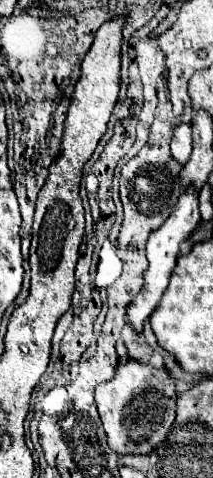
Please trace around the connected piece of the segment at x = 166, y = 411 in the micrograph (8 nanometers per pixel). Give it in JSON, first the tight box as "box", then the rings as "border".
{"box":[96,359,176,455],"border":[[[136,359],[118,365],[114,377],[96,387],[96,405],[108,435],[108,445],[118,455],[146,455],[166,437],[176,417],[176,383],[168,369],[152,367]]]}

